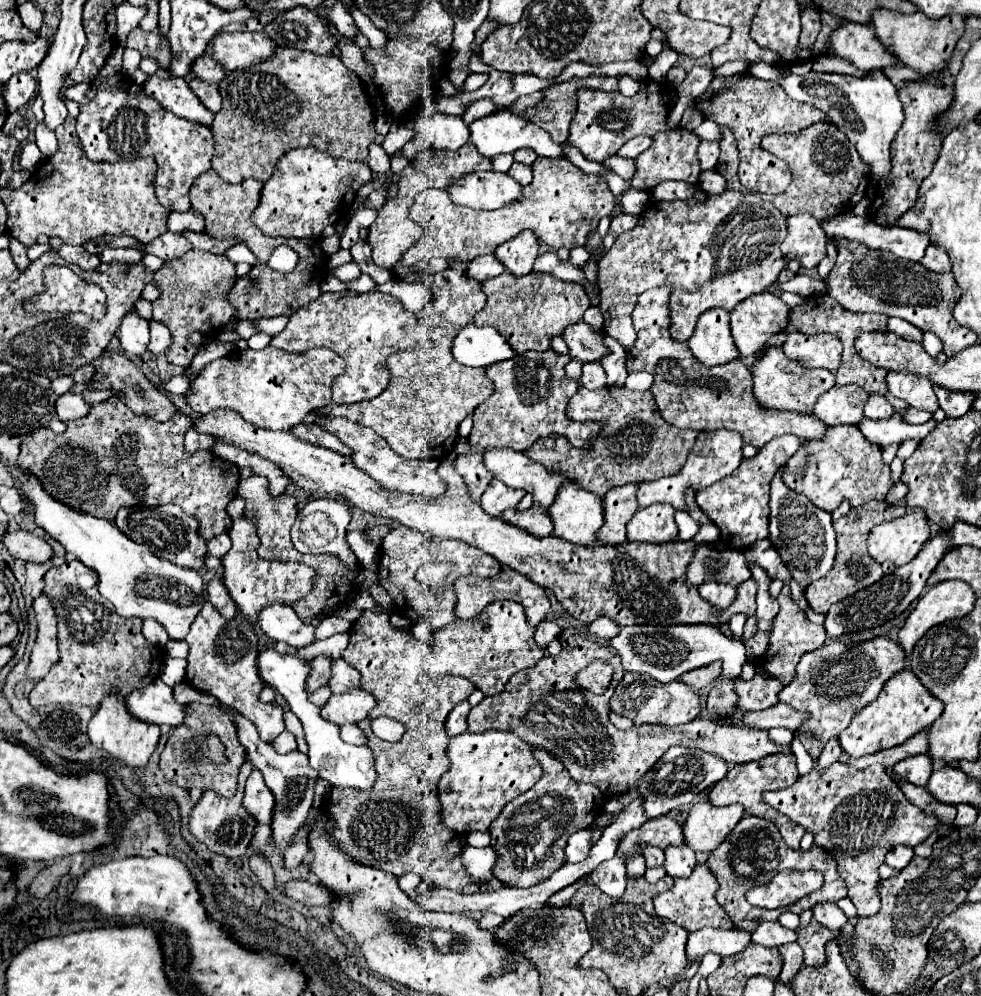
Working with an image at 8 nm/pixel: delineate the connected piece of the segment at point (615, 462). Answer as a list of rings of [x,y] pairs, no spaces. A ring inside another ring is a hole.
[[[606,386],[600,390],[578,388],[578,392],[570,398],[566,416],[570,420],[604,420],[606,436],[596,440],[592,452],[582,454],[562,436],[540,438],[526,450],[526,456],[534,462],[540,462],[550,472],[562,474],[568,480],[580,484],[588,492],[596,496],[604,496],[614,486],[624,484],[640,484],[644,480],[656,480],[662,476],[672,476],[680,472],[684,462],[688,460],[688,452],[696,444],[696,430],[682,430],[668,424],[660,412],[656,412],[656,404],[652,400],[650,390],[630,392],[626,388]]]

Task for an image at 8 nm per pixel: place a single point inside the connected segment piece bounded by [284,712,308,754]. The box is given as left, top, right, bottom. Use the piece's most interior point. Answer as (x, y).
(291, 722)

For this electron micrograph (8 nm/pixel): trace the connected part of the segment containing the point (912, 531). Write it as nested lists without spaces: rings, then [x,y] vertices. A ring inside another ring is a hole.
[[[912,510],[902,518],[874,526],[868,534],[868,554],[878,562],[892,562],[896,566],[908,564],[930,538],[930,528],[924,512]]]

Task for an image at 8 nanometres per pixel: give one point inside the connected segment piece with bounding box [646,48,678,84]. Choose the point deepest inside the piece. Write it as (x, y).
(667, 58)

